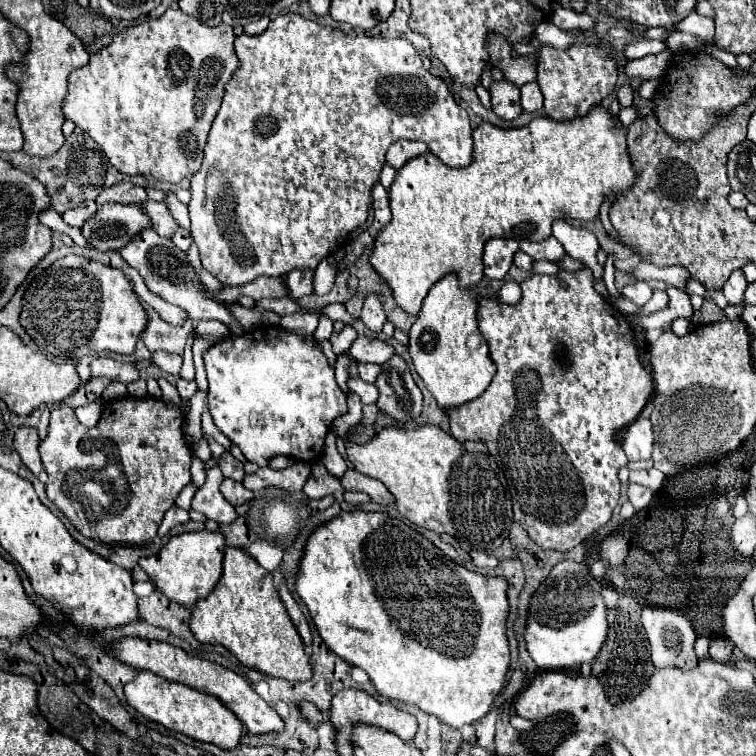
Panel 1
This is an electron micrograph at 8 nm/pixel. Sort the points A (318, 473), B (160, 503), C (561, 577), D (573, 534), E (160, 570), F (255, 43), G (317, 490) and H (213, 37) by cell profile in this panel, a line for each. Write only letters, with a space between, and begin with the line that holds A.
A G
B
C
D
E
F
H

